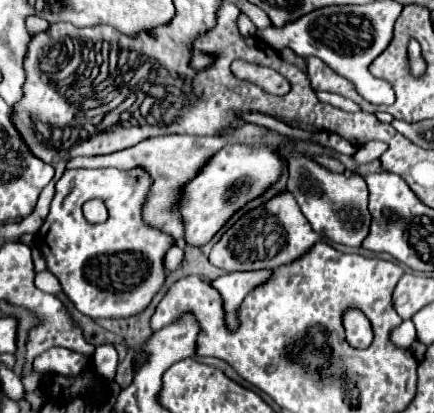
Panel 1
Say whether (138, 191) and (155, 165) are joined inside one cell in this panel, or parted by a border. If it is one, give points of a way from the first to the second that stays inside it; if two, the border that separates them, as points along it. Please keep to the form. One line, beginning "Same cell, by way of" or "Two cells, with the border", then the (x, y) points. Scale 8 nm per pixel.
Two cells, with the border (107, 168), (115, 167), (123, 170), (142, 168), (154, 178), (149, 200), (146, 201), (142, 213), (146, 223), (156, 227)

